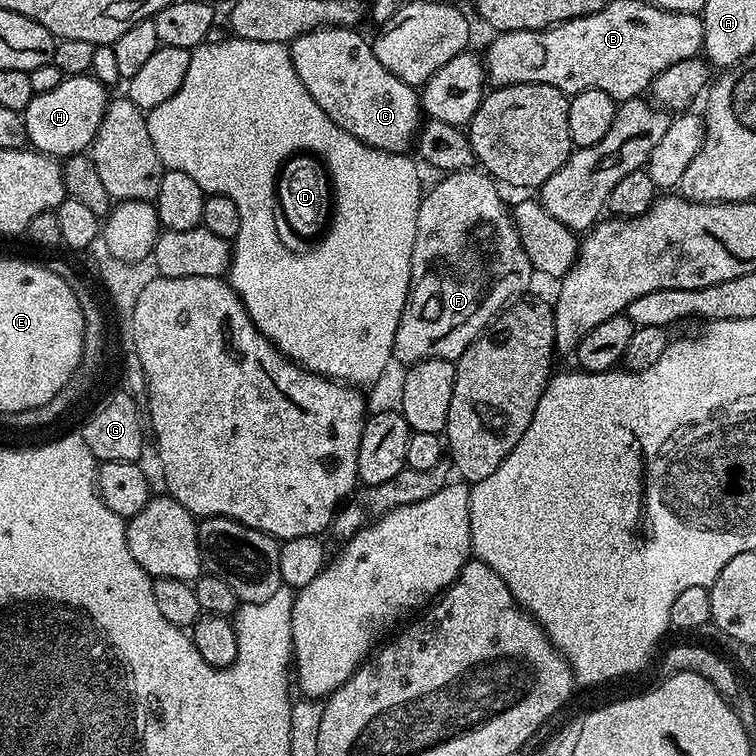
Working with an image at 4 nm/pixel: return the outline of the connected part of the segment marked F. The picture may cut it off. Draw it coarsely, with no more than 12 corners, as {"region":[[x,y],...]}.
{"region":[[497,181],[423,193],[404,366],[451,360],[528,288]]}

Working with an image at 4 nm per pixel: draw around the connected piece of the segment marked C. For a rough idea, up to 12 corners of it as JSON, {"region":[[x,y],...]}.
{"region":[[352,26],[290,44],[326,118],[383,152],[407,153],[417,89]]}

